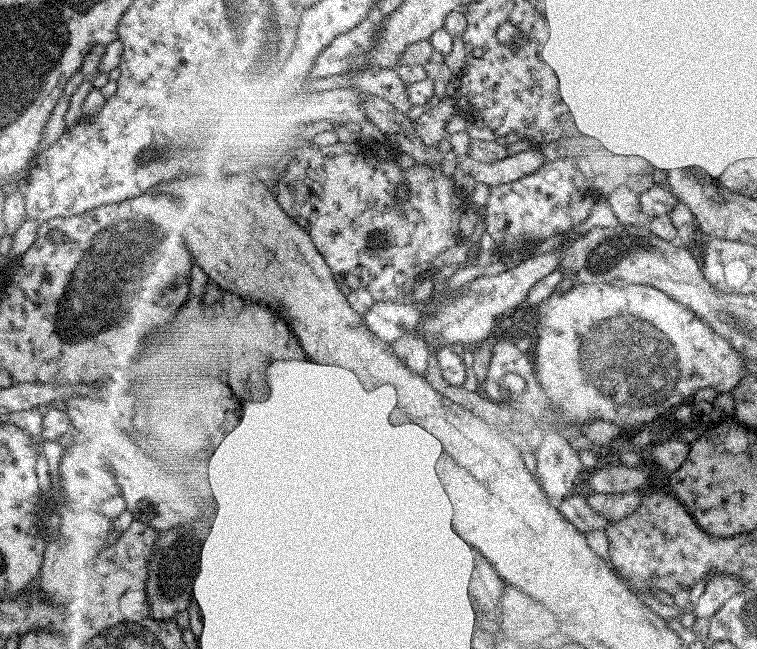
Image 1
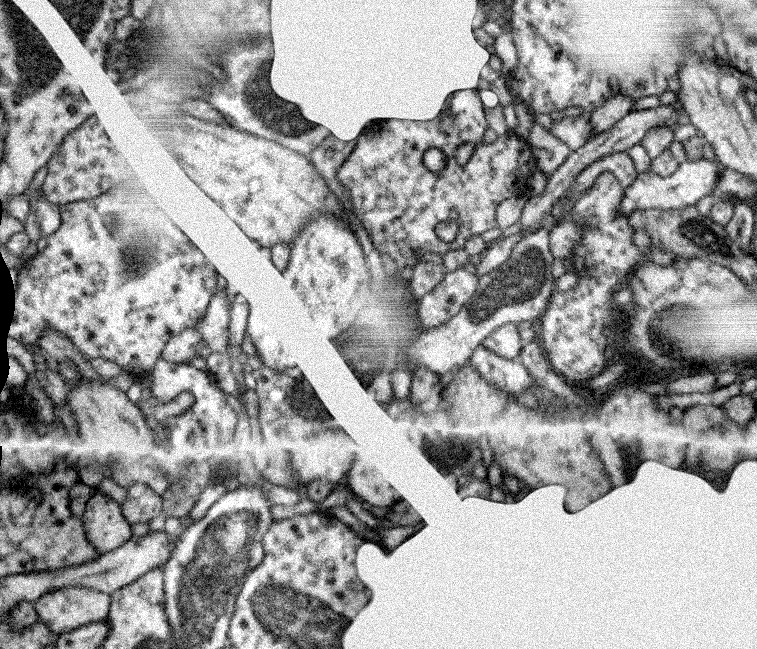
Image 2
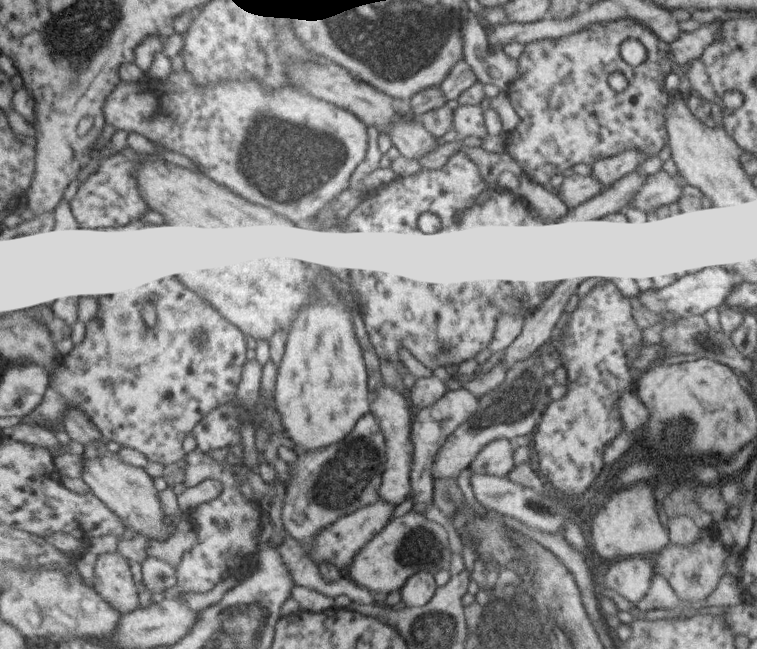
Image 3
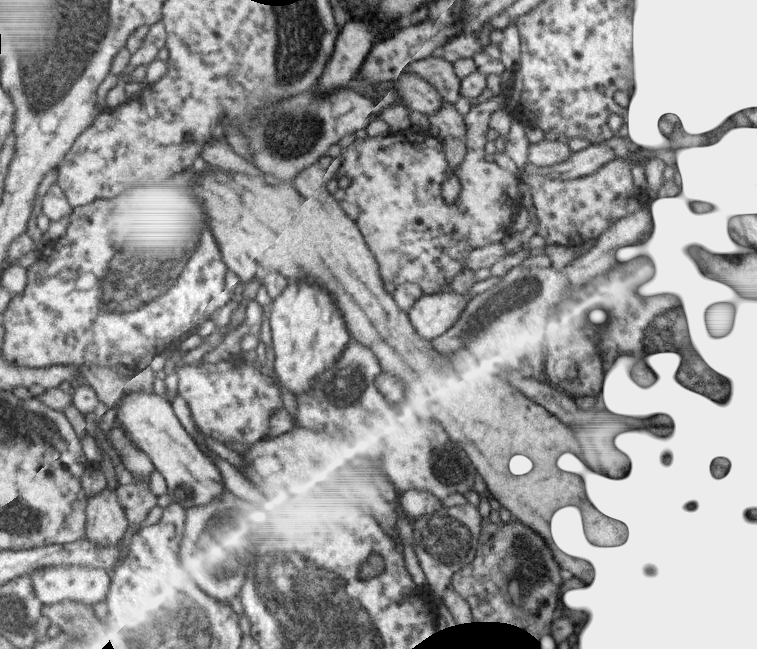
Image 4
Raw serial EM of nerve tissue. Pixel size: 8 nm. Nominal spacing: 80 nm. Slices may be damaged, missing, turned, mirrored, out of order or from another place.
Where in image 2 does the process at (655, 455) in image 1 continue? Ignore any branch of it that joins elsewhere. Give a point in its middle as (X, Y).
(697, 418)

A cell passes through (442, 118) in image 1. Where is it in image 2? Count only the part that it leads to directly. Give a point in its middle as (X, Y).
(399, 201)

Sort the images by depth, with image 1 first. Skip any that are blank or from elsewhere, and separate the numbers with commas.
1, 4, 2, 3

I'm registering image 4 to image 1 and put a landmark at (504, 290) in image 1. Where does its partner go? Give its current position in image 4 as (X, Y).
(551, 290)

